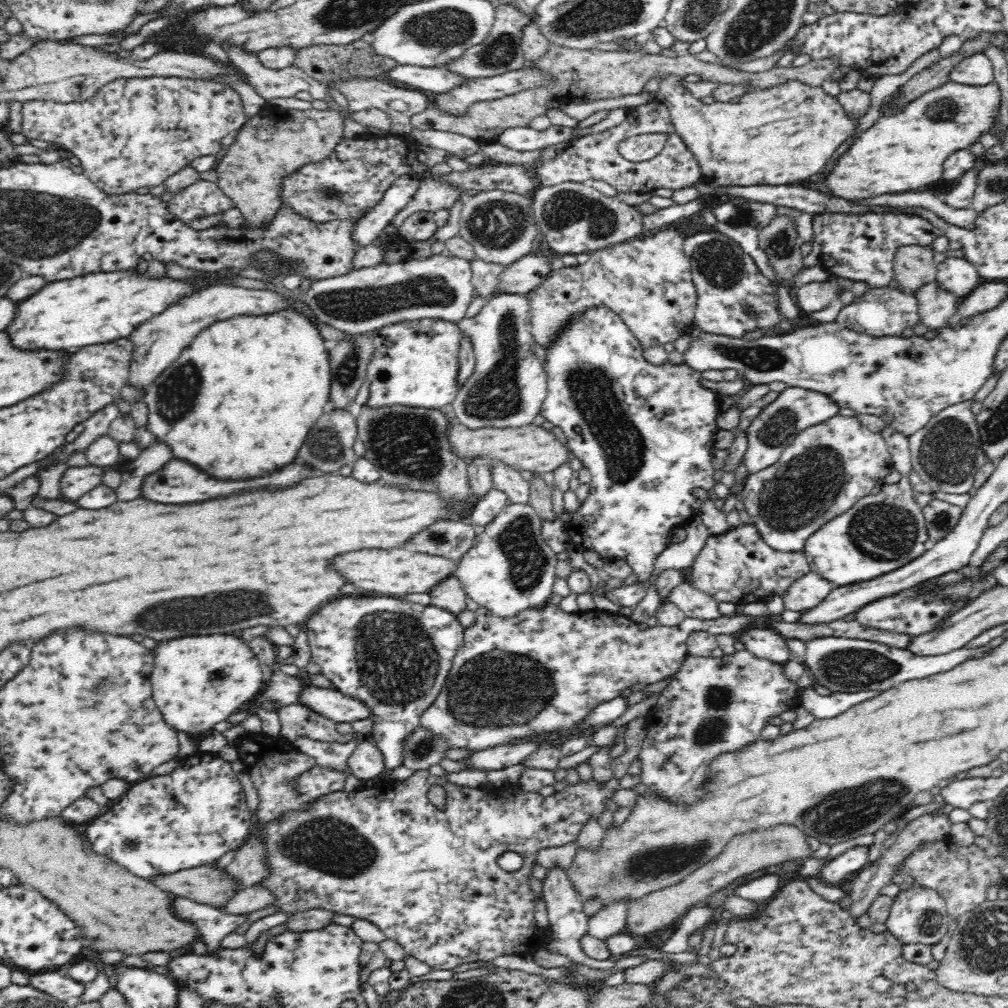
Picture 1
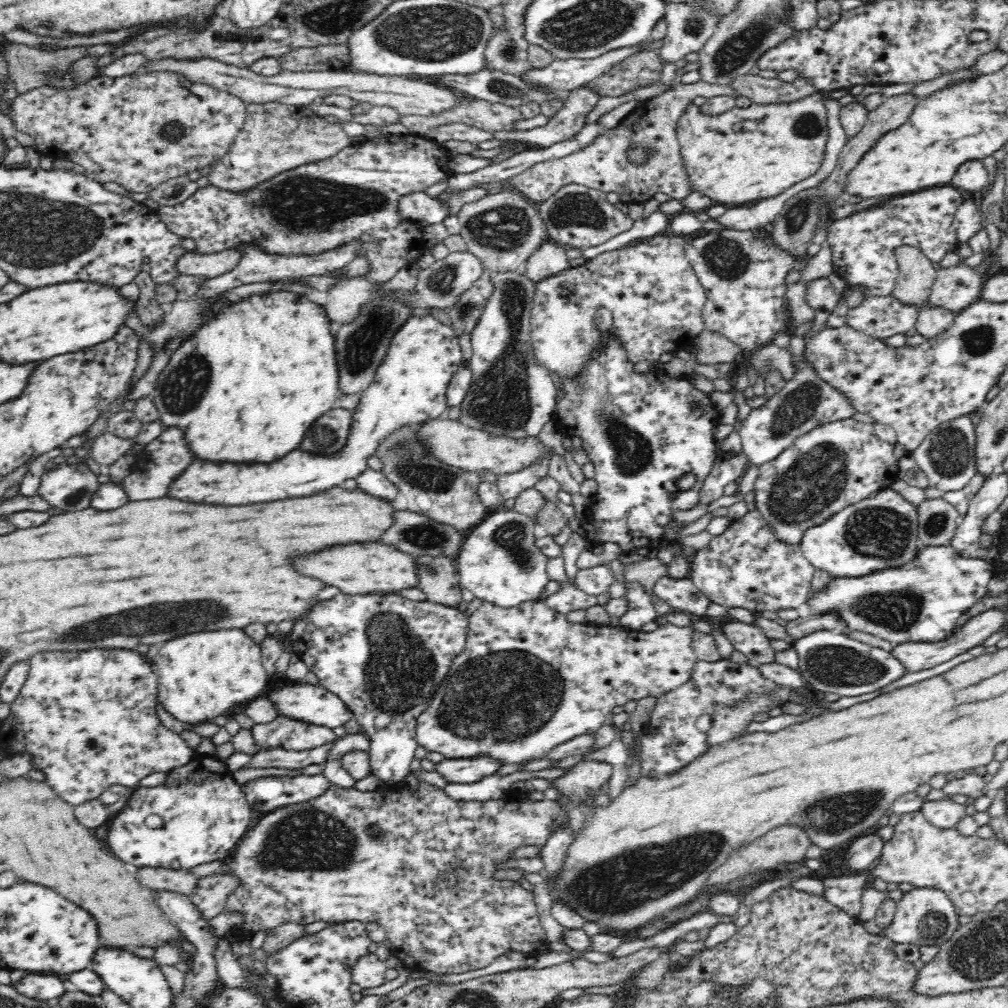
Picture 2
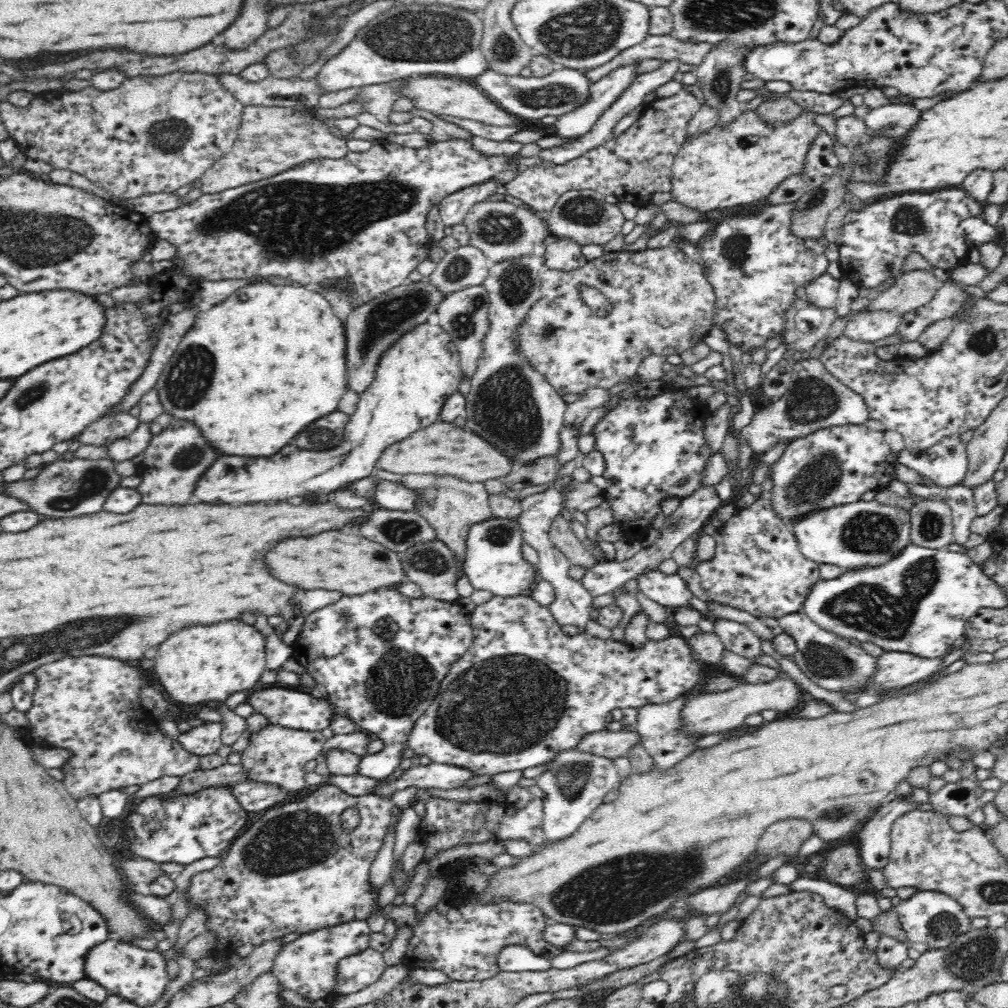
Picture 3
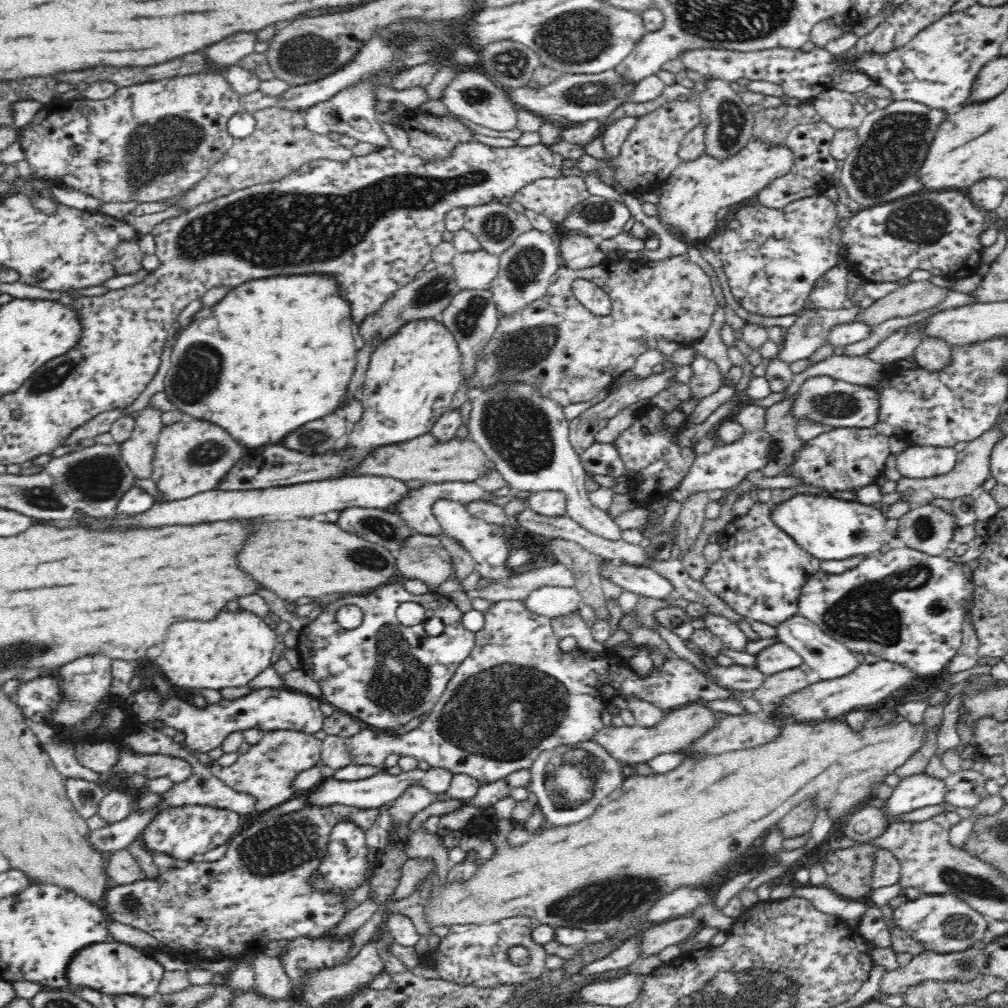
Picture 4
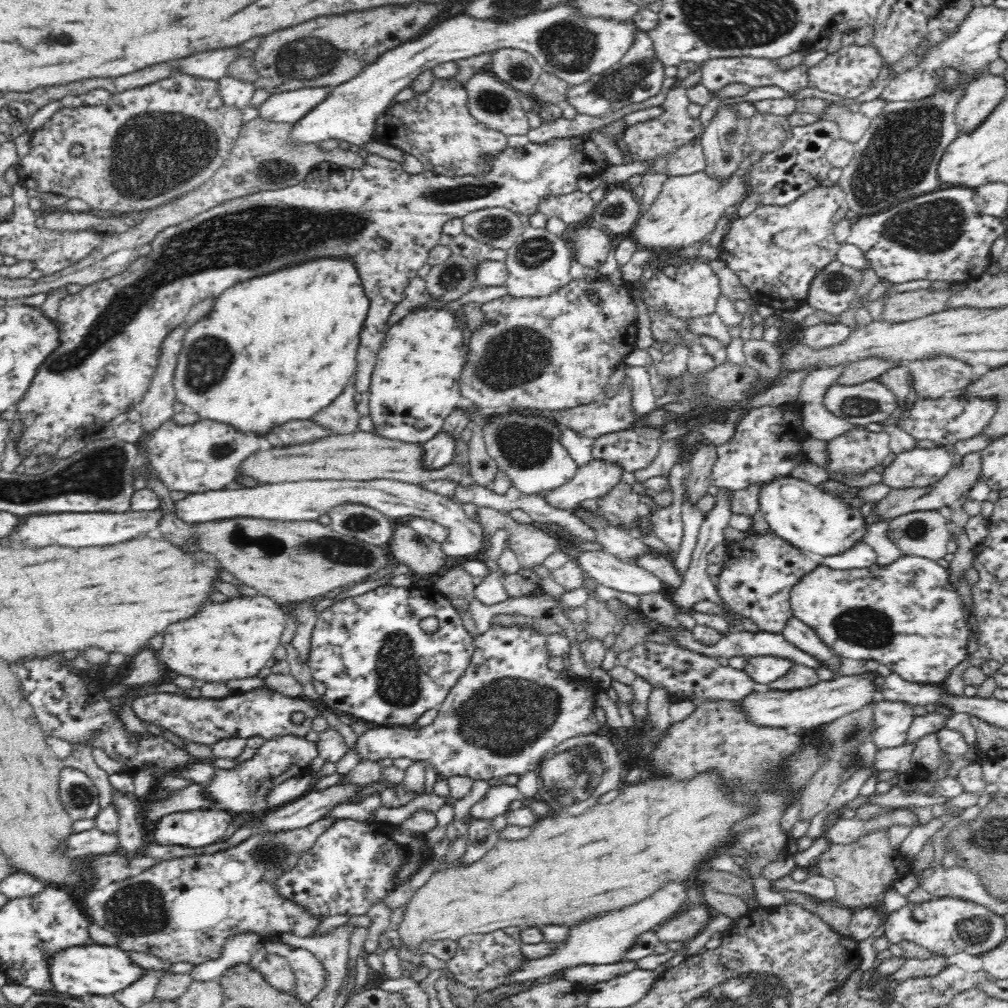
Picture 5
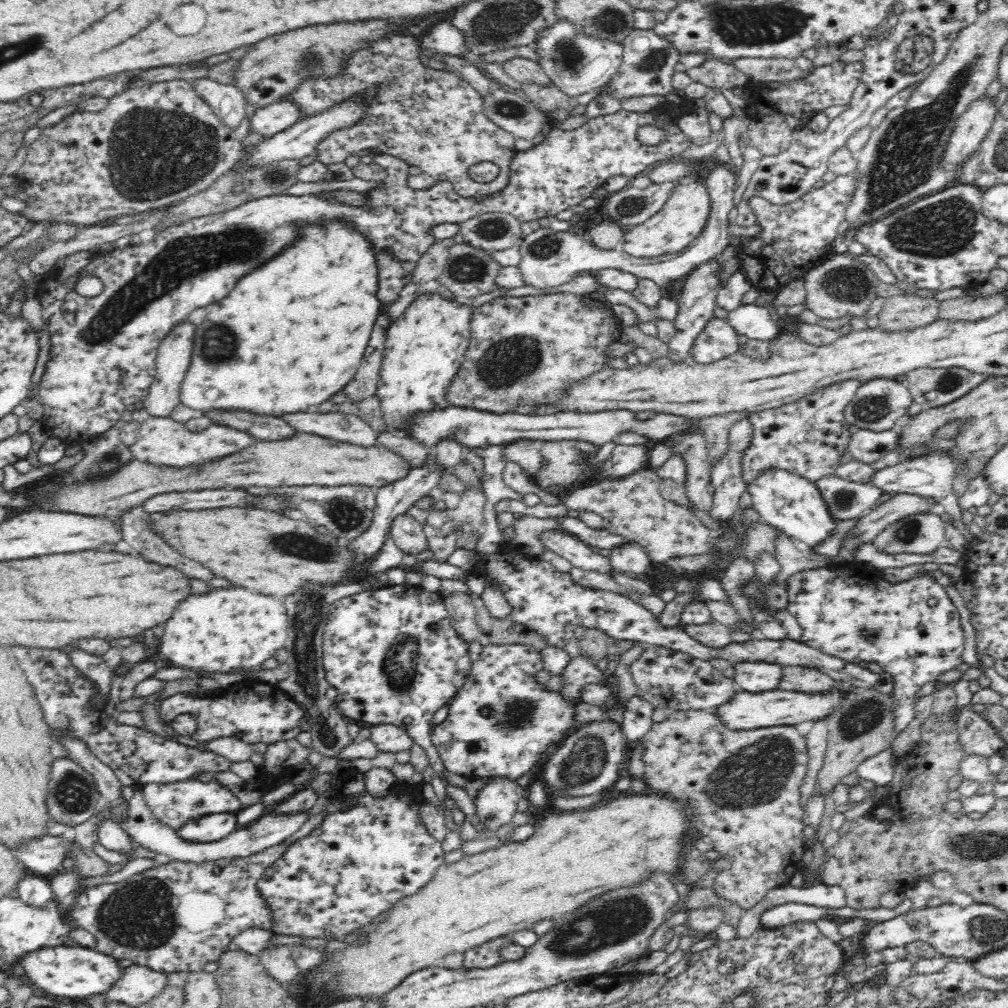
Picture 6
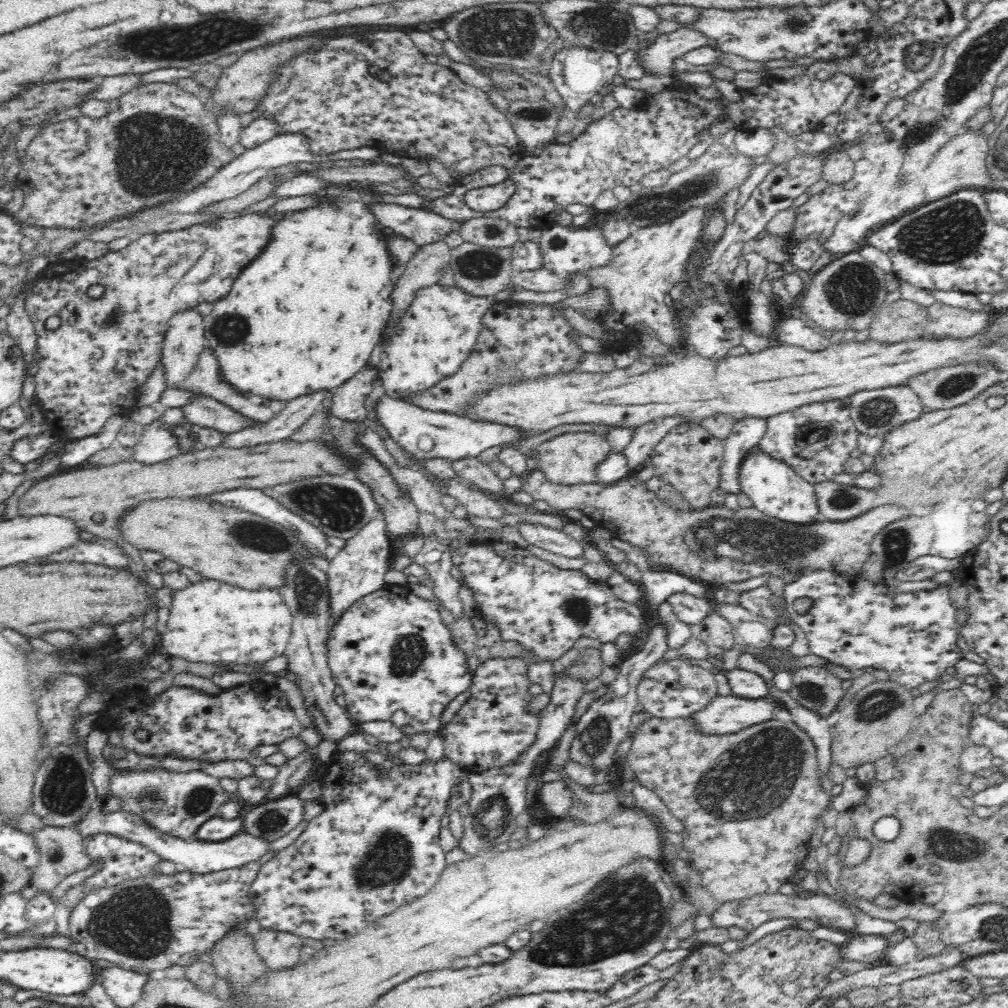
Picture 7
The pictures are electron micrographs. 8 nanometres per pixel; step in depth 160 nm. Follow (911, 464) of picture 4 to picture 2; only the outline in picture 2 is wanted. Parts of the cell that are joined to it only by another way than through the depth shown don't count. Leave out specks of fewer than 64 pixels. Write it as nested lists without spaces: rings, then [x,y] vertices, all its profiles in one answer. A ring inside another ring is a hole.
[[[968,416],[957,419],[952,422],[944,422],[940,428],[931,430],[920,446],[908,453],[918,468],[925,472],[929,485],[935,486],[942,492],[964,488],[977,473],[976,461],[974,461],[974,446],[976,444],[974,424]]]

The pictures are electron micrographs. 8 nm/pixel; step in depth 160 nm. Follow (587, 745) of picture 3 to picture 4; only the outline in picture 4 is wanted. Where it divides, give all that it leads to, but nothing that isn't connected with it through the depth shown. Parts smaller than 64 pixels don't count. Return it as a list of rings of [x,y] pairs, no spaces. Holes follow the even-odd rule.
[[[796,667],[766,677],[751,695],[756,701],[774,706],[781,702],[782,698],[806,688],[813,680],[814,677]],[[690,703],[668,711],[664,718],[652,727],[633,726],[603,727],[593,738],[594,742],[601,744],[614,759],[624,765],[635,766],[639,763],[648,763],[662,753],[682,751],[690,742],[694,742],[698,736],[708,732],[716,724],[716,713],[703,706],[702,703]]]

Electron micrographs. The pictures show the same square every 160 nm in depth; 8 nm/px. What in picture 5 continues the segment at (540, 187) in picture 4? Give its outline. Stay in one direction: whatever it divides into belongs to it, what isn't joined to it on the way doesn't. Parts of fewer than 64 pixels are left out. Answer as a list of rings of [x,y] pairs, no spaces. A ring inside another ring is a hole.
[[[574,191],[566,195],[548,197],[540,203],[540,213],[549,218],[556,216],[568,225],[591,218],[595,206],[589,194]]]

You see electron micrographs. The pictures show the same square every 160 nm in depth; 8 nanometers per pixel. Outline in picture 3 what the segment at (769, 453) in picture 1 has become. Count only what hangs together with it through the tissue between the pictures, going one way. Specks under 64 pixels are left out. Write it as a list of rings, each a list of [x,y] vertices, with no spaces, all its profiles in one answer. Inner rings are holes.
[[[798,359],[792,368],[789,389],[779,400],[758,407],[752,422],[739,430],[740,436],[747,441],[753,452],[768,452],[778,442],[804,438],[815,430],[834,426],[860,426],[869,421],[868,407],[863,396],[832,376],[819,360]]]

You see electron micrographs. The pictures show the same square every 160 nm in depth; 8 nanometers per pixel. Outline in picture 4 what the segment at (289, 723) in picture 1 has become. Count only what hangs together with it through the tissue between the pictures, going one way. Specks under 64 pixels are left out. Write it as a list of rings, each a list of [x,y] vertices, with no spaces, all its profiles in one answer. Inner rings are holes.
[[[279,730],[265,733],[264,738],[250,750],[238,755],[231,766],[210,764],[210,772],[232,790],[254,797],[252,810],[265,811],[288,802],[299,793],[292,789],[292,780],[303,772],[317,766],[321,760],[321,735],[306,734],[297,730]]]

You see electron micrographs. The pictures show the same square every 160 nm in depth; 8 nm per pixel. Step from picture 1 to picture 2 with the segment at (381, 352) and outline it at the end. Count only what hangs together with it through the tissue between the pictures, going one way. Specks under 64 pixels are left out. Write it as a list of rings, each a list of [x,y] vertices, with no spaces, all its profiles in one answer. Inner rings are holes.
[[[429,314],[411,316],[391,338],[373,383],[361,392],[358,406],[351,411],[352,425],[346,444],[338,454],[314,456],[310,452],[292,450],[268,466],[196,460],[170,486],[170,496],[188,502],[244,506],[320,494],[322,490],[340,486],[348,478],[360,476],[368,470],[368,459],[375,456],[378,446],[389,434],[402,430],[404,426],[422,426],[448,410],[447,388],[463,362],[458,342],[459,338],[450,325],[438,322]]]

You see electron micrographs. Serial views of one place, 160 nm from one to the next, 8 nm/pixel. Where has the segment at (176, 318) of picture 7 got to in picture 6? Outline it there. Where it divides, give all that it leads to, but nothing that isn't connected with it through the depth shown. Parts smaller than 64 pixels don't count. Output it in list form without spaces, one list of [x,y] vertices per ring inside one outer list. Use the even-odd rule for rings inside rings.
[[[188,318],[178,322],[176,326],[160,341],[155,360],[157,371],[154,382],[150,385],[148,394],[143,399],[143,406],[151,416],[166,416],[180,403],[179,390],[188,372],[194,346],[194,335],[197,326]]]

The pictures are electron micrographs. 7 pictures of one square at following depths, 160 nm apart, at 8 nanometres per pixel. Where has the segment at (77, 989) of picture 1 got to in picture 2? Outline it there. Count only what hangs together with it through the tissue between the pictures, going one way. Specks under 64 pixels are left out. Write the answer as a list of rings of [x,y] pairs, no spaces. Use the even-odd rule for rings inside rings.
[[[29,973],[18,981],[11,984],[23,998],[50,1000],[62,996],[64,989],[64,978],[54,974]]]

